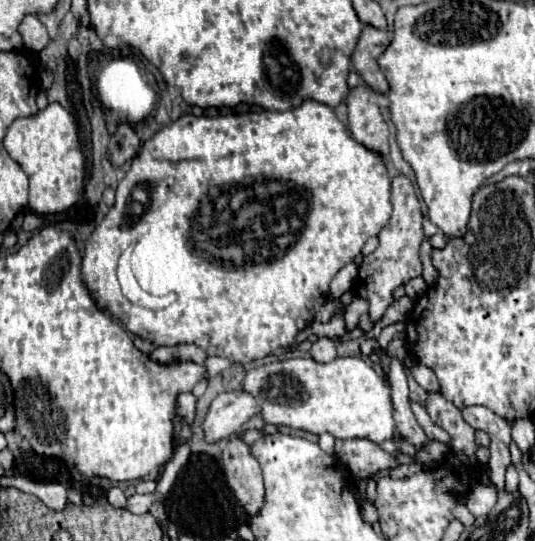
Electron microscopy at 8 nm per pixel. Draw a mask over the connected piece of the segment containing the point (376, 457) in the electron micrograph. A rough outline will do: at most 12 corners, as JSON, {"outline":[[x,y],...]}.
{"outline":[[365,438],[337,440],[335,456],[369,478],[399,466],[391,454]]}

